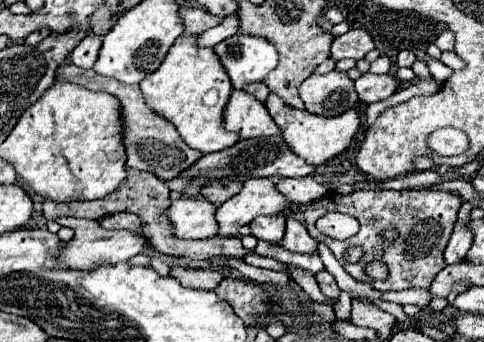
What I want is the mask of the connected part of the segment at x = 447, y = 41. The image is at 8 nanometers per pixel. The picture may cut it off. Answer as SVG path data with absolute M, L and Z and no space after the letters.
M445 30L445 32L437 38L435 44L437 44L437 48L443 50L443 52L445 52L445 50L453 50L453 46L455 46L455 36L453 36L453 32L451 32L451 30Z

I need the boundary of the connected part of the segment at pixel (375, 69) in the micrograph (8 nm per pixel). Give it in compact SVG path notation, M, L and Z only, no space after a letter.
M379 56L373 64L371 64L371 72L373 74L387 74L391 70L393 62L387 58L387 56Z

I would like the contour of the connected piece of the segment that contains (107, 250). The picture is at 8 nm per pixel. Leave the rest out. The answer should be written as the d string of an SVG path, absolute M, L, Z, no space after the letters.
M63 216L63 218L57 218L57 222L61 226L75 230L75 238L71 242L65 242L63 246L61 260L65 264L71 264L71 268L77 268L77 270L91 270L101 262L127 262L131 256L141 254L147 246L147 238L143 234L131 232L131 230L105 230L97 220L77 220L77 218Z

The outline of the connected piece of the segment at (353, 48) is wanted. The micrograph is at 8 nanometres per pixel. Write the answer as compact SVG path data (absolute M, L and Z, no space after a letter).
M351 28L347 34L337 36L331 46L331 58L333 60L343 60L343 58L353 58L361 60L369 50L373 50L373 38L367 34L363 28Z

